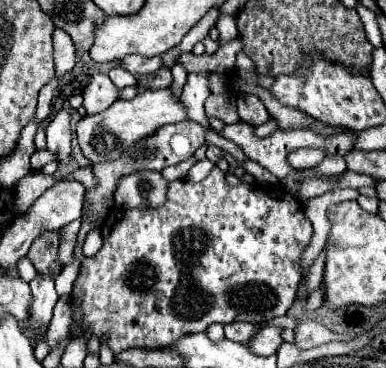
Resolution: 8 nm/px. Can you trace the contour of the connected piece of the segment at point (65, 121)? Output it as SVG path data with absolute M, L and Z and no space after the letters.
M59 109L55 119L47 125L47 149L59 155L59 163L71 157L71 115L67 109Z

